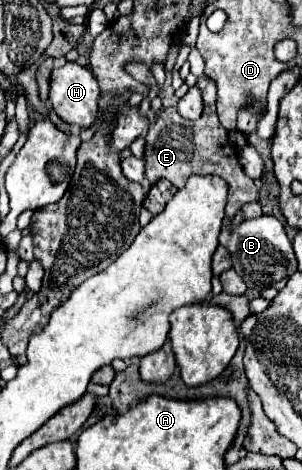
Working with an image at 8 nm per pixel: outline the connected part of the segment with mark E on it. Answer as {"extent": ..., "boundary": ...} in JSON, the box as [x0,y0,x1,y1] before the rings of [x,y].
{"extent":[145,76,259,220],"boundary":[[[201,76],[197,80],[199,90],[203,92],[203,114],[199,120],[183,120],[175,108],[161,110],[157,120],[149,126],[149,132],[145,136],[145,178],[149,184],[155,184],[157,180],[165,178],[177,188],[183,188],[187,178],[191,174],[217,174],[229,184],[229,200],[227,200],[227,218],[231,220],[245,202],[259,200],[257,188],[253,180],[243,172],[237,152],[231,148],[227,130],[219,124],[217,112],[215,112],[215,82]]]}

